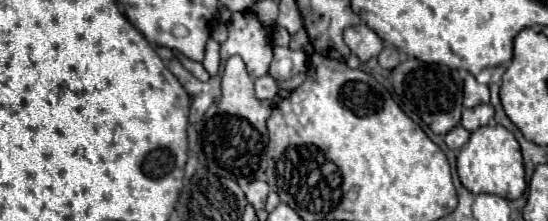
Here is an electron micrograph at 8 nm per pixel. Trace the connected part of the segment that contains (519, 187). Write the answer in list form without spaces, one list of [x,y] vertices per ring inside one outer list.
[[[482,126],[472,132],[470,140],[458,152],[458,176],[466,190],[472,194],[498,194],[506,200],[516,200],[526,190],[524,180],[524,164],[520,144],[516,142],[514,134],[504,126]]]

